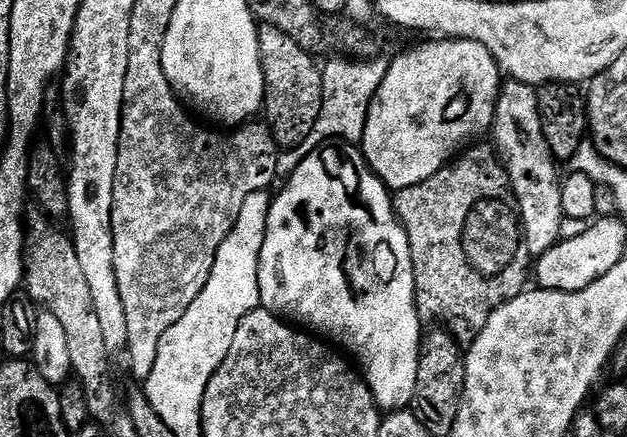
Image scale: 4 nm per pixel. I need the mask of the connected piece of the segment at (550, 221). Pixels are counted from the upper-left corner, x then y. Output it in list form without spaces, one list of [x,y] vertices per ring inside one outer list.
[[[508,80],[500,88],[499,102],[495,108],[494,133],[494,148],[507,169],[512,191],[515,193],[518,216],[523,226],[523,240],[532,258],[538,259],[559,244],[564,236],[565,216],[562,209],[561,175],[559,177],[555,170],[557,162],[549,151],[549,143],[541,127],[536,86]]]

